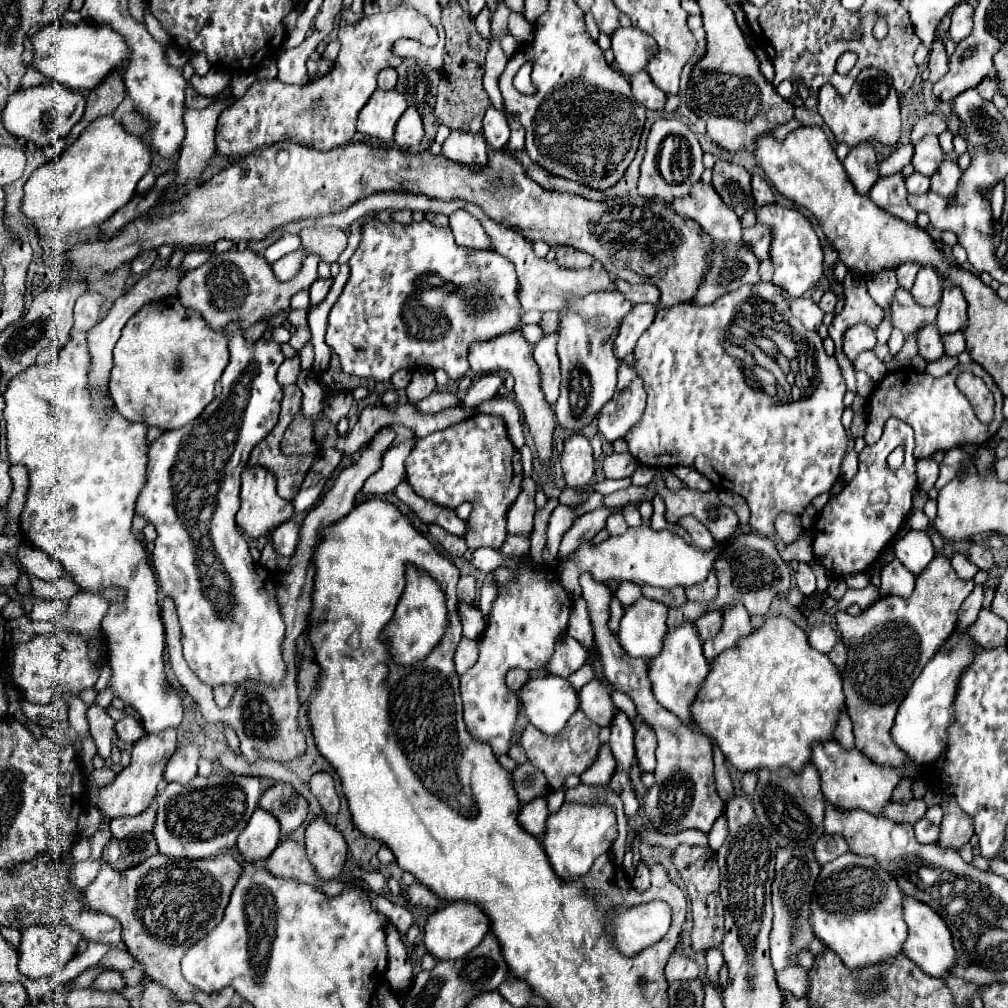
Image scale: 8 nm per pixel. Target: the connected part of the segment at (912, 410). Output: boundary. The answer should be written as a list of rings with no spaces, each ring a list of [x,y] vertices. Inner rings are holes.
[[[973,361],[967,365],[957,365],[951,373],[947,373],[941,379],[935,379],[927,373],[917,373],[911,367],[905,367],[905,369],[887,373],[885,379],[881,379],[881,383],[871,393],[867,431],[863,437],[865,437],[867,445],[877,443],[877,439],[883,433],[883,425],[887,421],[887,415],[891,415],[891,417],[897,417],[913,427],[917,459],[931,459],[935,451],[949,451],[953,447],[963,447],[963,445],[985,445],[991,437],[995,437],[999,423],[1003,421],[1001,405],[1003,405],[1003,395],[1001,395],[999,387],[993,383],[991,375],[981,365],[977,365]],[[963,371],[971,371],[973,375],[979,375],[995,397],[995,419],[989,425],[981,423],[975,417],[967,397],[955,387],[955,379]]]

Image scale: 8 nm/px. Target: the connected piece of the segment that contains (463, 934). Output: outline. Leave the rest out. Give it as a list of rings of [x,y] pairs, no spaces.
[[[455,901],[455,903],[441,907],[439,911],[435,911],[429,917],[429,921],[425,925],[423,941],[435,959],[451,959],[453,961],[453,959],[465,957],[473,947],[477,947],[477,943],[481,943],[481,939],[489,933],[489,929],[491,929],[491,921],[479,905],[473,905],[467,901]]]

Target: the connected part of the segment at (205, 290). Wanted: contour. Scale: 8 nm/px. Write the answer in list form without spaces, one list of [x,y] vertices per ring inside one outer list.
[[[233,249],[221,255],[215,253],[205,265],[191,269],[181,279],[179,301],[183,307],[199,311],[201,317],[209,323],[209,327],[213,327],[213,331],[225,331],[225,327],[233,321],[237,321],[241,329],[247,329],[259,321],[267,321],[281,313],[289,313],[291,297],[317,279],[317,265],[319,255],[309,255],[297,277],[287,283],[281,283],[275,279],[271,265],[251,249]]]

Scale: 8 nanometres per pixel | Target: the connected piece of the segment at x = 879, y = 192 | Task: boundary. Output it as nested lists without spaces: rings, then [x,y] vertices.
[[[895,173],[893,177],[881,177],[869,191],[871,201],[885,209],[887,213],[899,217],[901,221],[915,223],[917,211],[907,203],[907,189],[905,189],[905,177],[901,173]]]

